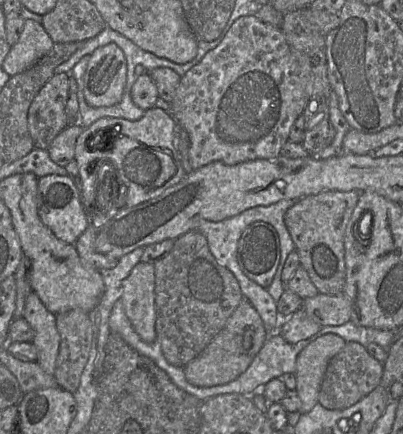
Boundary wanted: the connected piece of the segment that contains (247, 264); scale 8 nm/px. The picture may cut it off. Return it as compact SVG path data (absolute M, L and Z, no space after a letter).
M254 222L242 233L237 262L242 272L263 288L272 283L280 260L278 234L266 222Z

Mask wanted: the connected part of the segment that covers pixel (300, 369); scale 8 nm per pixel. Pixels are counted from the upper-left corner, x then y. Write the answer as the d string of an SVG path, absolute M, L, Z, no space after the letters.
M326 334L308 344L296 359L296 392L301 400L299 414L319 403L318 394L329 361L347 342L336 334Z

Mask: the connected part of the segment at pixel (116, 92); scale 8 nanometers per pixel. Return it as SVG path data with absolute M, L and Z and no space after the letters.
M114 43L98 47L83 76L83 94L92 107L110 107L122 100L127 80L123 51Z

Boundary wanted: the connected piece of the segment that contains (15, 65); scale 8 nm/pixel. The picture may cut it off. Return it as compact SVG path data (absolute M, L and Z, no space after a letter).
M26 19L19 39L10 47L2 68L9 76L19 74L35 65L53 44L41 23Z

